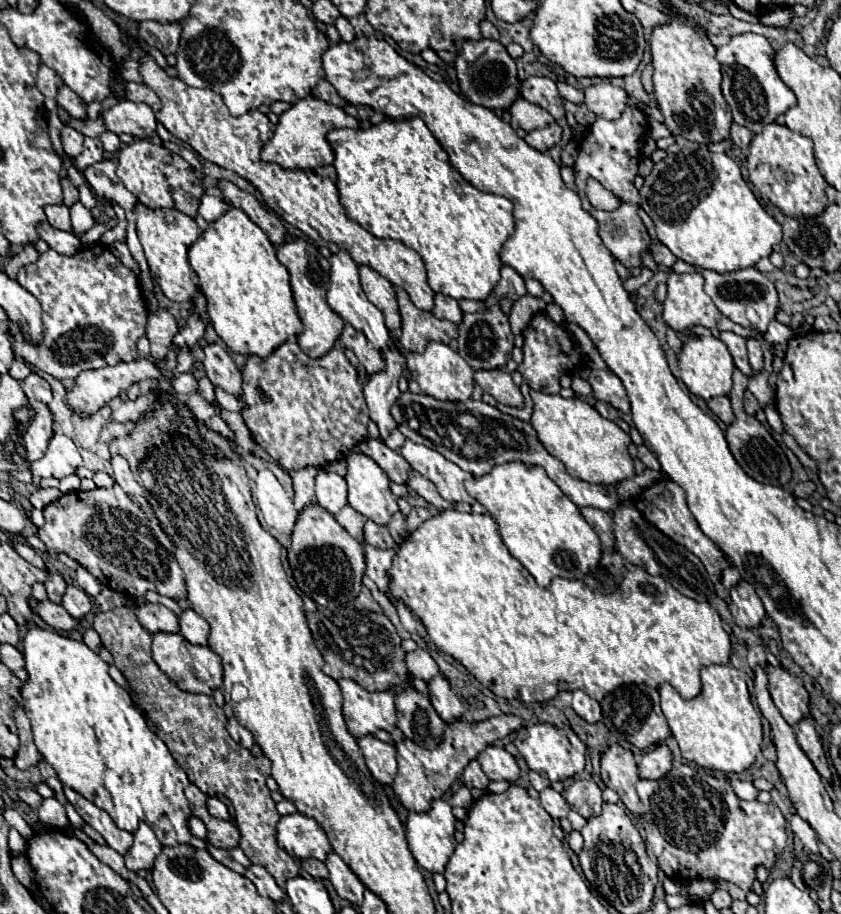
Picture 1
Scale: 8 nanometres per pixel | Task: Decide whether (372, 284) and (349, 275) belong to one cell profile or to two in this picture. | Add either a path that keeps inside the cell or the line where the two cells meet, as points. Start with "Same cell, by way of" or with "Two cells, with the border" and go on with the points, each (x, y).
Two cells, with the border (360, 267), (359, 274), (361, 286), (363, 287), (363, 290), (365, 291), (367, 298), (383, 313), (385, 326), (387, 326), (391, 334)

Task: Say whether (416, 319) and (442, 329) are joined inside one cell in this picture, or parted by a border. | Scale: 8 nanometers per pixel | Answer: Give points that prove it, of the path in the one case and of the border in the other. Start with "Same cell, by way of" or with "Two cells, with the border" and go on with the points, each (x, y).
Same cell, by way of (430, 319)

